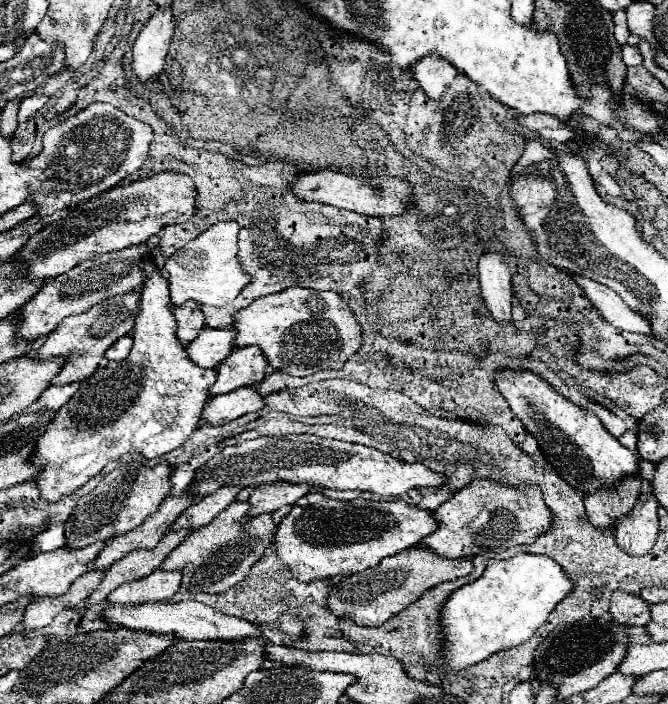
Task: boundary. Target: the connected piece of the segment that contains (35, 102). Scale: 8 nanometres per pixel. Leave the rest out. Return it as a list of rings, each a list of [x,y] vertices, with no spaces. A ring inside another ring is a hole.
[[[28,95],[22,99],[22,105],[20,105],[20,111],[18,111],[18,121],[24,123],[30,115],[38,113],[46,103],[48,103],[48,95]]]

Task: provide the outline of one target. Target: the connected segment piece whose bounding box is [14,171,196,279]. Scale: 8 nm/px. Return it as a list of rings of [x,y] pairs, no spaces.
[[[162,171],[146,179],[116,185],[108,193],[100,193],[90,201],[80,203],[76,209],[62,213],[62,217],[30,237],[30,241],[24,245],[20,255],[14,257],[14,261],[28,263],[28,277],[52,279],[100,253],[112,253],[130,245],[144,243],[160,233],[160,229],[166,225],[186,223],[194,213],[194,181],[184,173]]]

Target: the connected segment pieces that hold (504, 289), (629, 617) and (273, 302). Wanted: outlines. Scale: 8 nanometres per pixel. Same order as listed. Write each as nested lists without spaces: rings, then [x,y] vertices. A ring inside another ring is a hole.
[[[488,251],[478,259],[478,279],[482,287],[482,297],[492,317],[498,323],[510,323],[510,299],[512,299],[512,271],[504,255]]]
[[[622,589],[612,593],[610,613],[614,621],[626,625],[648,625],[650,621],[650,605],[636,593],[626,593]]]
[[[290,287],[278,295],[256,299],[236,315],[236,347],[260,345],[268,363],[288,375],[308,377],[320,369],[342,369],[362,345],[362,327],[336,291]]]

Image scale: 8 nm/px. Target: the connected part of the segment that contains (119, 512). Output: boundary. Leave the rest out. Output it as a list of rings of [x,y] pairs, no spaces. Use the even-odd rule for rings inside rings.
[[[132,461],[128,465],[122,465],[110,471],[88,495],[84,495],[78,501],[72,515],[68,517],[66,547],[76,549],[76,547],[92,545],[94,541],[108,541],[116,535],[128,533],[130,529],[138,527],[148,515],[156,513],[158,505],[172,491],[170,473],[172,473],[172,467],[166,461],[154,467],[146,467],[138,461]]]

